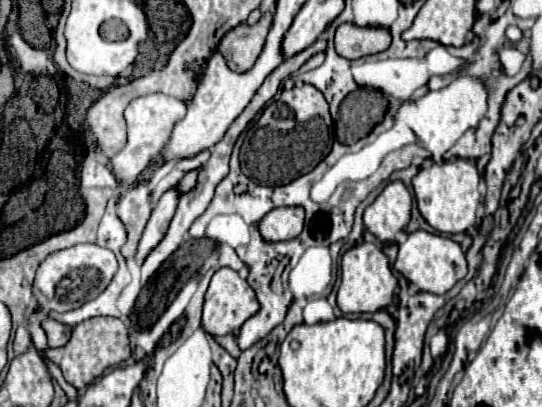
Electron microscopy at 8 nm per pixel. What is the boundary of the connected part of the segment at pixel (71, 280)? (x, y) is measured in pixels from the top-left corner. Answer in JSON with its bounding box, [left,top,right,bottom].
[26,244,118,352]

